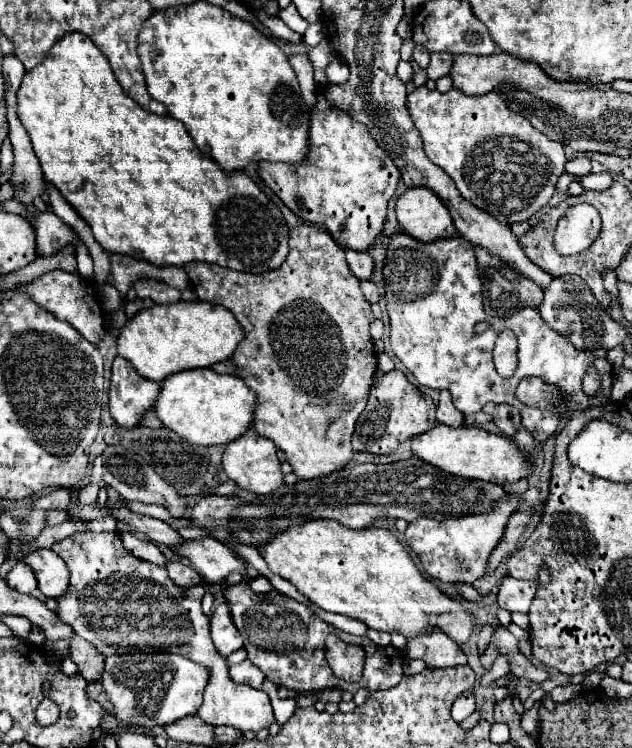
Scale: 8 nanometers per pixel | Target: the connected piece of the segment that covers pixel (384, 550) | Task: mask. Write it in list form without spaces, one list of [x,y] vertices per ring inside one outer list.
[[[317,518],[273,534],[273,542],[257,546],[257,550],[273,574],[289,580],[303,596],[327,612],[355,618],[373,630],[399,630],[407,638],[437,626],[457,644],[465,646],[469,642],[475,618],[465,614],[463,606],[439,592],[419,572],[391,530],[349,530],[339,522]]]

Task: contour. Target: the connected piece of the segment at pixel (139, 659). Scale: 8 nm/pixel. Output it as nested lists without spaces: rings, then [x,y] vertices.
[[[133,652],[105,658],[101,684],[113,706],[113,716],[123,724],[123,728],[127,728],[127,722],[153,728],[167,726],[175,720],[195,714],[201,706],[207,678],[207,668],[193,664],[189,658],[163,652]]]

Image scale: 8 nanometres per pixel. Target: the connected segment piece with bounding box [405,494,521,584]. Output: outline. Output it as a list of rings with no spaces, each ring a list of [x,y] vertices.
[[[509,496],[497,502],[497,508],[493,508],[487,514],[471,514],[463,518],[453,520],[429,520],[429,518],[417,518],[413,520],[405,530],[405,540],[409,548],[417,554],[423,570],[441,582],[469,582],[483,578],[485,574],[485,562],[497,542],[503,536],[503,530],[507,526],[509,516],[517,510],[521,498]]]

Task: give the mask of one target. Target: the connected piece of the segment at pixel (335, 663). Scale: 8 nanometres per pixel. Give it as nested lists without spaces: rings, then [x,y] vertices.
[[[331,634],[327,638],[325,652],[327,652],[325,654],[327,662],[329,662],[331,670],[335,672],[335,676],[350,683],[360,680],[363,664],[365,664],[365,650],[361,646],[347,644],[341,638],[337,638],[335,634]]]

